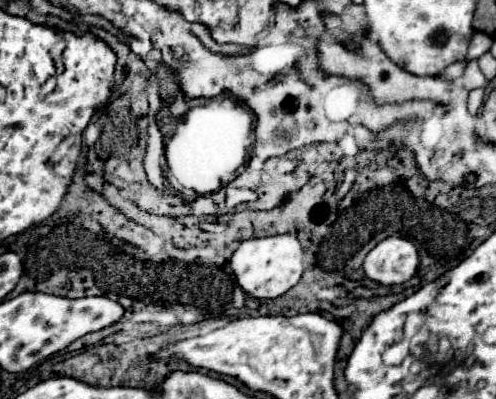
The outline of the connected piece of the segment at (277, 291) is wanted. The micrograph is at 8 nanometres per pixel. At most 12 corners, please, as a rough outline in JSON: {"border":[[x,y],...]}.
{"border":[[293,234],[243,240],[229,266],[241,290],[273,300],[303,274]]}

